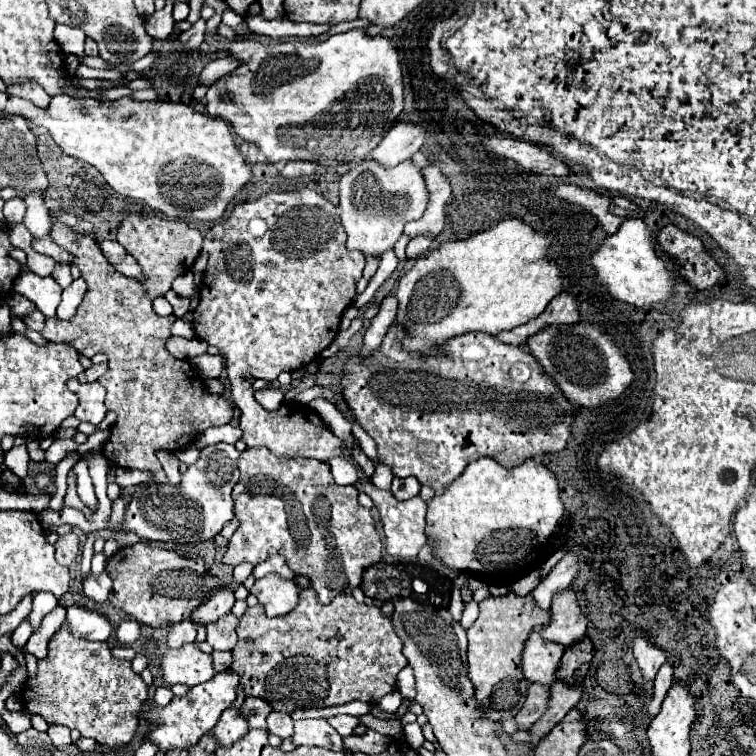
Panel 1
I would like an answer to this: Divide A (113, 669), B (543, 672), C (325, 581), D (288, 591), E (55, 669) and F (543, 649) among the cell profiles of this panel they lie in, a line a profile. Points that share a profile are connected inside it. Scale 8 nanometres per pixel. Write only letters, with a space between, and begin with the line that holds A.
A E
B F
C
D

